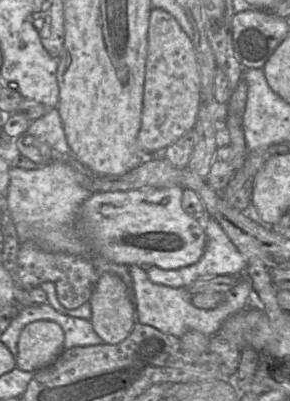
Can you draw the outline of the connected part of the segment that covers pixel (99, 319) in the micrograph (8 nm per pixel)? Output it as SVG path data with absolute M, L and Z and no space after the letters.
M103 273L89 301L90 321L103 343L114 345L125 340L135 325L136 309L124 281L114 273Z

